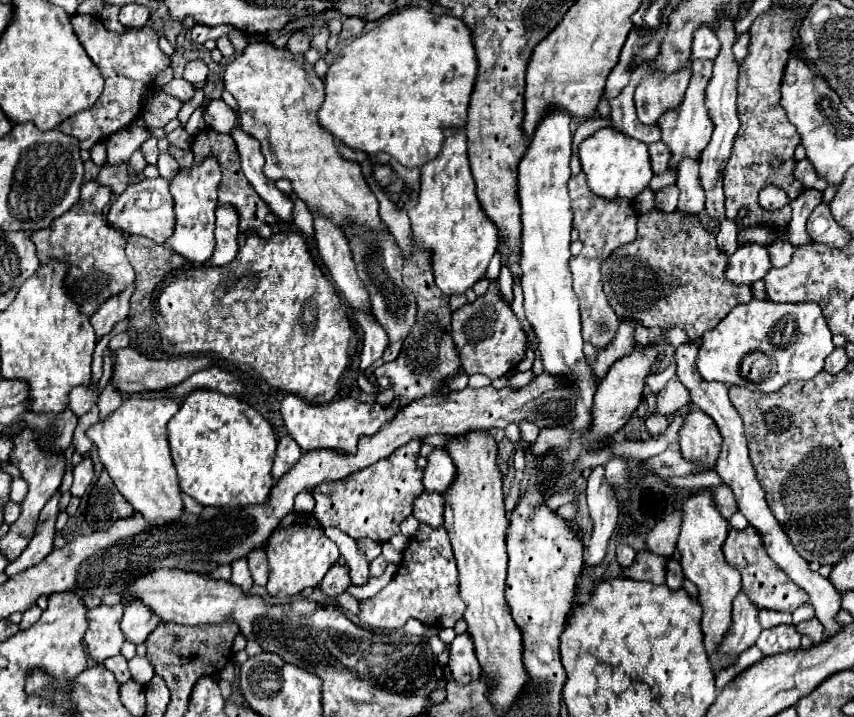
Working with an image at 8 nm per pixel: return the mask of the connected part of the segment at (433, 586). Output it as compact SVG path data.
M420 525L402 551L402 563L394 579L374 597L360 601L358 617L364 627L372 629L400 629L414 617L428 627L454 627L462 617L466 603L458 593L458 569L450 547L450 537L444 527L432 529Z

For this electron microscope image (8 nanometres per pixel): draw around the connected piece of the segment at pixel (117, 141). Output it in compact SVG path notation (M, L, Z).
M130 125L130 127L116 131L114 135L110 135L106 139L106 147L108 147L106 165L118 165L122 161L128 161L132 157L132 153L136 149L140 149L140 145L150 137L152 137L152 133L140 125Z

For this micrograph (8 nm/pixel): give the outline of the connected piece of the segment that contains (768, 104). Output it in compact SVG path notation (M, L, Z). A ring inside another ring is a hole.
M770 7L762 15L758 15L750 27L750 47L748 57L740 65L738 77L738 117L740 129L734 139L732 155L724 169L724 195L726 195L726 215L730 219L738 219L738 211L744 207L748 215L740 221L740 229L750 225L766 223L770 227L782 227L790 221L790 207L780 207L776 211L768 211L758 203L758 193L768 187L776 185L786 191L788 199L796 199L802 191L802 183L798 183L792 175L794 169L794 149L800 143L800 135L796 127L786 119L784 109L780 107L780 79L786 67L788 55L794 45L794 27L796 21L802 19L802 9L788 9L788 7ZM780 159L780 167L772 167L772 161Z

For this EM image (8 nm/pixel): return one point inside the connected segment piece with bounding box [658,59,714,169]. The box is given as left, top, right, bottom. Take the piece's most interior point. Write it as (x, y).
(686, 132)

